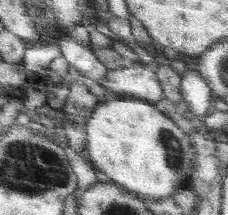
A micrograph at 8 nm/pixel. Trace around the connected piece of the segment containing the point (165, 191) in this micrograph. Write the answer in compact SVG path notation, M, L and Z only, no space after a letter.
M127 96L101 102L94 116L87 120L87 150L92 164L103 170L114 183L137 193L142 199L172 198L191 186L198 166L198 147L192 135L184 132L166 111L150 101Z

